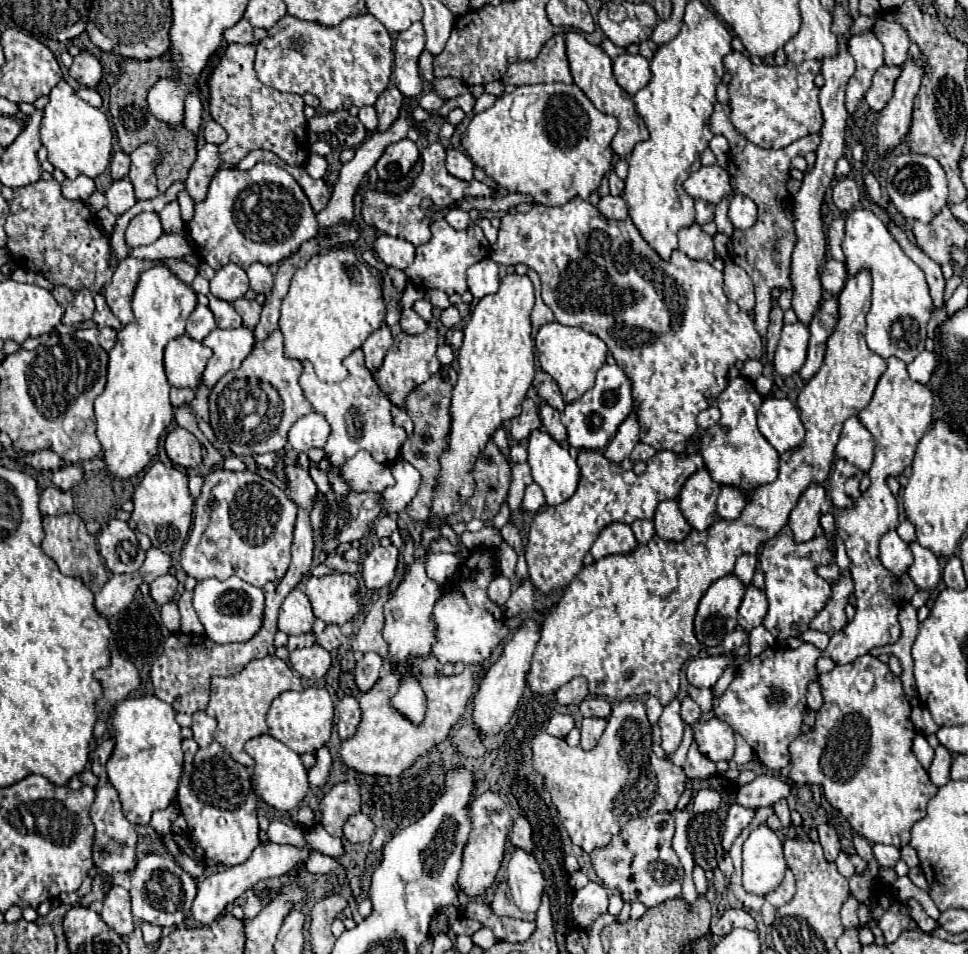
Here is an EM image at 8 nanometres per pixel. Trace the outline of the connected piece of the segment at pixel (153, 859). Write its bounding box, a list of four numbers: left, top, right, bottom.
[131,854,195,926]

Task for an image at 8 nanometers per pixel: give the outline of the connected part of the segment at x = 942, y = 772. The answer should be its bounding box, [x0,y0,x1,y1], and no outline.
[929,746,951,786]

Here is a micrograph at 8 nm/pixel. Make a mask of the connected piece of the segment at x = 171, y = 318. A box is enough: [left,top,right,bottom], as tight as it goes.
[95,264,197,478]

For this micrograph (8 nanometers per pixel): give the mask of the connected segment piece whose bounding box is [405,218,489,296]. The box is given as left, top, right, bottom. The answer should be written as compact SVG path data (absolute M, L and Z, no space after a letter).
M443 218L435 220L431 224L431 232L433 232L433 238L427 244L417 246L415 262L409 268L405 268L405 274L411 278L411 282L419 290L437 288L437 290L447 292L449 296L451 294L463 294L467 290L467 282L465 282L467 268L489 256L487 238L483 236L483 232L477 224L471 224L467 230L457 232Z

